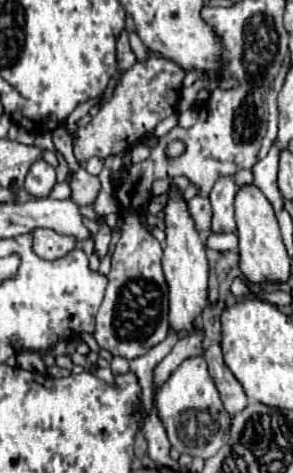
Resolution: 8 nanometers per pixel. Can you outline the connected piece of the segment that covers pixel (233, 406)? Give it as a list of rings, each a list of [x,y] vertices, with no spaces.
[[[210,345],[204,351],[204,359],[206,359],[210,375],[216,383],[216,389],[220,391],[220,397],[224,401],[226,411],[230,411],[230,415],[236,415],[238,411],[242,411],[246,407],[248,397],[246,397],[242,385],[238,383],[238,379],[232,375],[232,371],[222,361],[220,345]]]

